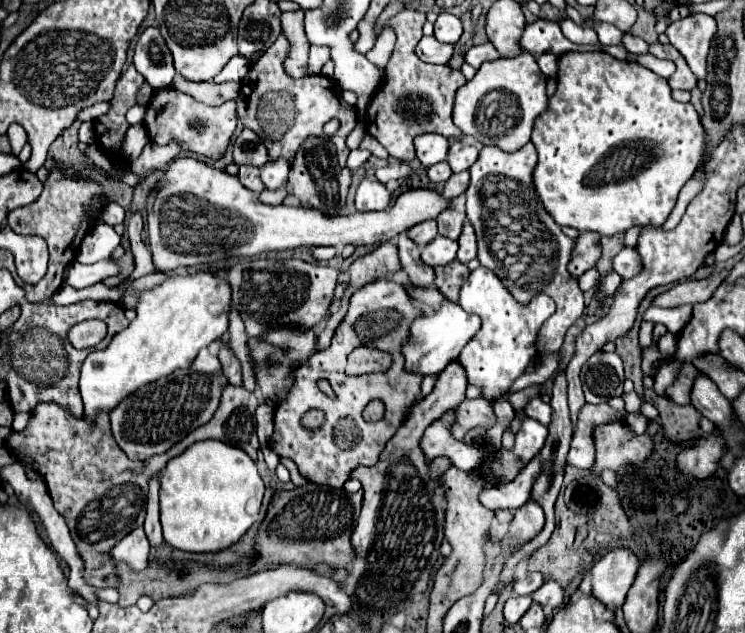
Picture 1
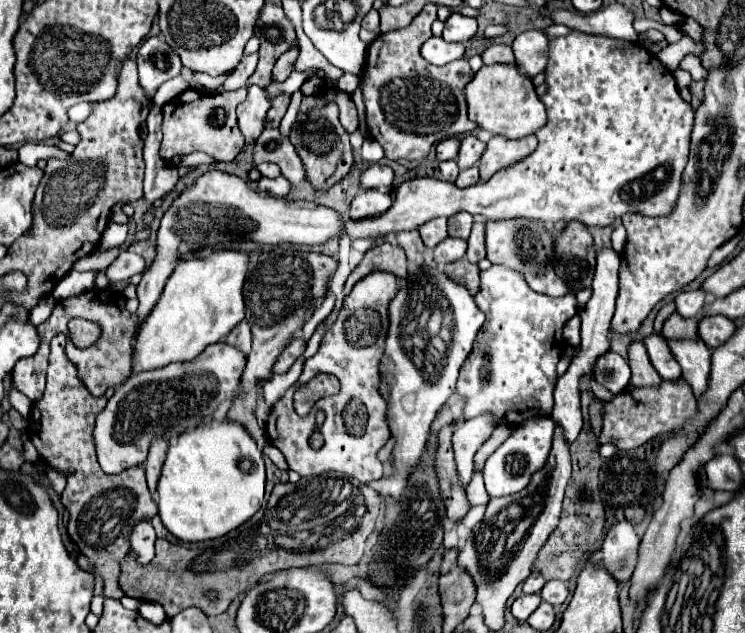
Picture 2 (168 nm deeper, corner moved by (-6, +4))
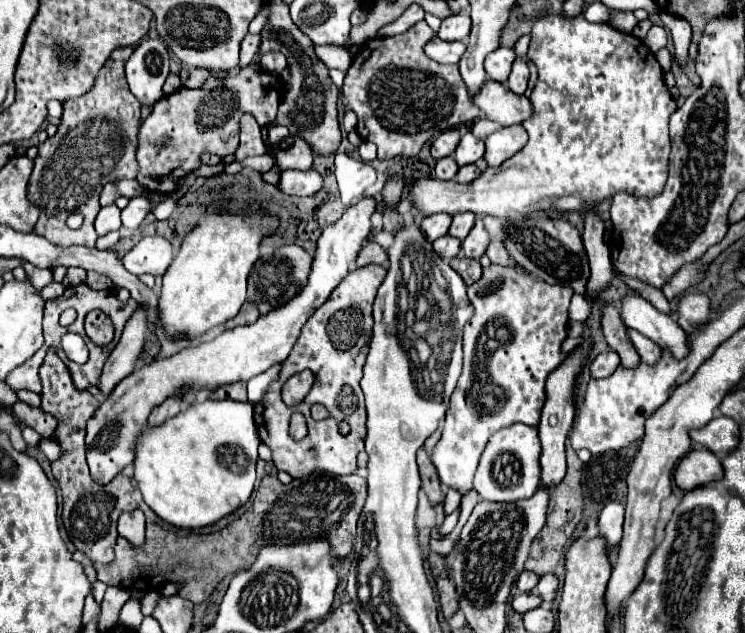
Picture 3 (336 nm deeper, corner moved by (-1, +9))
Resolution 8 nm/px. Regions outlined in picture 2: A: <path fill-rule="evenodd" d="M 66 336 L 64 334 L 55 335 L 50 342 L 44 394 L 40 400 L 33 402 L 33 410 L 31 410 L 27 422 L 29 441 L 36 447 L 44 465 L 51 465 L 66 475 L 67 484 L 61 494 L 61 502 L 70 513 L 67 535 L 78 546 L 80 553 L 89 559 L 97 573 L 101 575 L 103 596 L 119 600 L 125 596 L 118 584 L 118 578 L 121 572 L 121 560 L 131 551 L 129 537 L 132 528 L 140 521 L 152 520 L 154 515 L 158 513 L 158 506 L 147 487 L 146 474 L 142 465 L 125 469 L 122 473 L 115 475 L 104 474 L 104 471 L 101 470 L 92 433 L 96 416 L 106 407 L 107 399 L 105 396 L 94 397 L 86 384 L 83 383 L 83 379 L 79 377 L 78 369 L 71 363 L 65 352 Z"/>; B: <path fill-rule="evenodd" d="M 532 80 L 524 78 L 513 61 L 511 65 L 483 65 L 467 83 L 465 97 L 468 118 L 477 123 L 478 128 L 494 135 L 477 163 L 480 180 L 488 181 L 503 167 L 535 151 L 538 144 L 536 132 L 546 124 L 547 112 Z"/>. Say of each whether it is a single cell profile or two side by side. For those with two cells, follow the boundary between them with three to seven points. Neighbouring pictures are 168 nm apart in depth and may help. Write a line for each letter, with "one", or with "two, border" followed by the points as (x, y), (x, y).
A: one
B: two, border (535, 134), (531, 133), (519, 138), (508, 138), (499, 134), (494, 136)

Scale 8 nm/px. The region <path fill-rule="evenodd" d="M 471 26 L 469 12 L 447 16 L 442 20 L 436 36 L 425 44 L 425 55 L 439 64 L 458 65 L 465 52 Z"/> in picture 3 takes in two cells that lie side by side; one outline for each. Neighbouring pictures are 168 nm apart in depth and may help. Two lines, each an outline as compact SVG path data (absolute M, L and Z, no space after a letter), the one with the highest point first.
M469 12L453 13L442 20L436 36L440 40L454 42L454 41L468 41L470 35L470 28L472 21Z
M433 36L424 47L425 55L434 62L444 65L458 65L465 49L464 41L449 42L440 40L437 36Z

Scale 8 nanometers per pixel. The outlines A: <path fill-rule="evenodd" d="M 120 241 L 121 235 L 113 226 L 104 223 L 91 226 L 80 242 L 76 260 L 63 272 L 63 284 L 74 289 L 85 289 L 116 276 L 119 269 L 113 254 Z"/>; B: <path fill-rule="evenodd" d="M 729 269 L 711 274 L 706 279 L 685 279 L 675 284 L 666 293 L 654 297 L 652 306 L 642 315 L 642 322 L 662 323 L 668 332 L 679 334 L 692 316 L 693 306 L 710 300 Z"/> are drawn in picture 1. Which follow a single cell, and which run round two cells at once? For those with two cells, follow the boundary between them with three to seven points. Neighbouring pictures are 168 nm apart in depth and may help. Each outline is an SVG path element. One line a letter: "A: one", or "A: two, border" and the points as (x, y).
A: two, border (76, 260), (82, 263), (93, 263), (102, 259), (112, 260)
B: two, border (652, 306), (671, 307), (685, 303), (689, 303), (692, 306)

